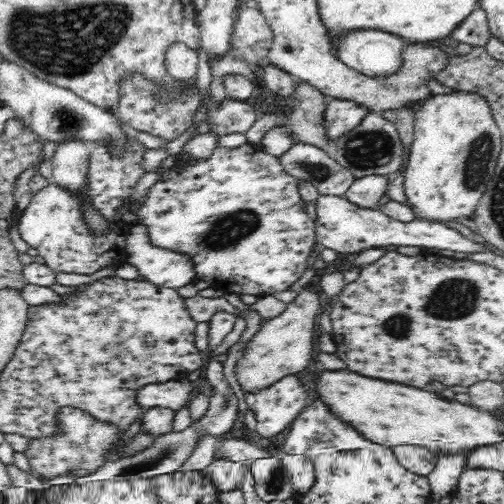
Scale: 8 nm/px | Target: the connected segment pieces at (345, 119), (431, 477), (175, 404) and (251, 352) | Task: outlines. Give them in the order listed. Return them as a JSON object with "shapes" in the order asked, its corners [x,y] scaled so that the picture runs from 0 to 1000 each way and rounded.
{"shapes":[[[[653,194],[641,230],[649,274],[661,284],[671,272],[708,252],[730,222],[734,218],[704,202]]],[[[931,895],[867,905],[863,931],[847,940],[857,994],[871,994],[873,988],[893,984],[901,976],[911,944],[925,933],[923,921],[929,903]]],[[[371,748],[292,762],[278,766],[270,796],[274,804],[282,804],[282,817],[302,808],[325,808],[349,817],[379,798],[385,774],[385,756]]],[[[595,575],[593,587],[569,601],[567,615],[556,627],[532,633],[532,639],[520,643],[516,657],[480,692],[478,706],[466,724],[468,748],[484,778],[516,778],[563,746],[585,744],[595,734],[603,734],[611,722],[619,722],[619,710],[627,698],[627,663],[631,663],[627,631],[637,623],[643,601],[637,581]]]]}

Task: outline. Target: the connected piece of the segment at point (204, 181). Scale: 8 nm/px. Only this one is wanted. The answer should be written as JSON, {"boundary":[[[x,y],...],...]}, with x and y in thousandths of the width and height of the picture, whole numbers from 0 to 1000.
{"boundary":[[[490,282],[470,294],[452,296],[431,290],[423,304],[411,315],[377,315],[369,319],[353,319],[349,325],[319,345],[310,363],[296,373],[290,393],[282,407],[270,417],[262,415],[270,427],[276,444],[290,450],[298,484],[310,492],[327,492],[345,502],[373,506],[373,512],[385,522],[385,538],[389,538],[387,558],[405,558],[417,563],[419,571],[435,573],[444,581],[464,581],[470,585],[498,585],[528,589],[548,585],[556,579],[577,577],[577,567],[599,552],[603,540],[611,532],[609,516],[615,498],[631,480],[627,472],[625,435],[593,383],[593,357],[571,345],[563,337],[554,313],[528,306],[524,300],[502,284]]]}

